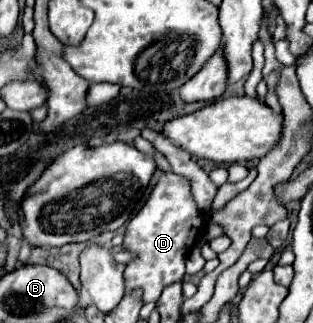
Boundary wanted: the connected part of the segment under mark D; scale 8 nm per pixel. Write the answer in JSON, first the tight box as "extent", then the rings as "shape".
{"extent":[122,172,206,302],"shape":[[[166,172],[160,176],[156,186],[150,192],[146,204],[138,210],[138,214],[126,224],[122,250],[134,254],[134,258],[126,264],[124,270],[124,286],[126,294],[132,290],[142,290],[142,302],[156,302],[160,292],[184,278],[184,262],[188,250],[198,242],[198,238],[206,230],[206,216],[198,210],[190,184],[186,178]]]}

